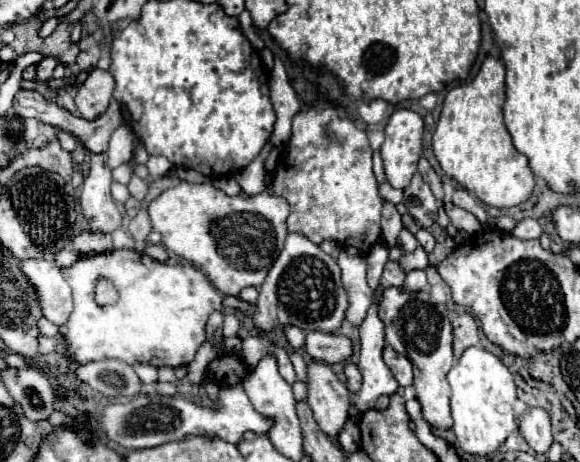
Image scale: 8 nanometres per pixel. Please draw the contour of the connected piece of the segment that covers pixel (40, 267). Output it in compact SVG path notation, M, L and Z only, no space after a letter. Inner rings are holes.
M46 259L22 261L22 271L38 291L38 303L44 317L54 325L64 325L72 311L72 291L62 271Z

